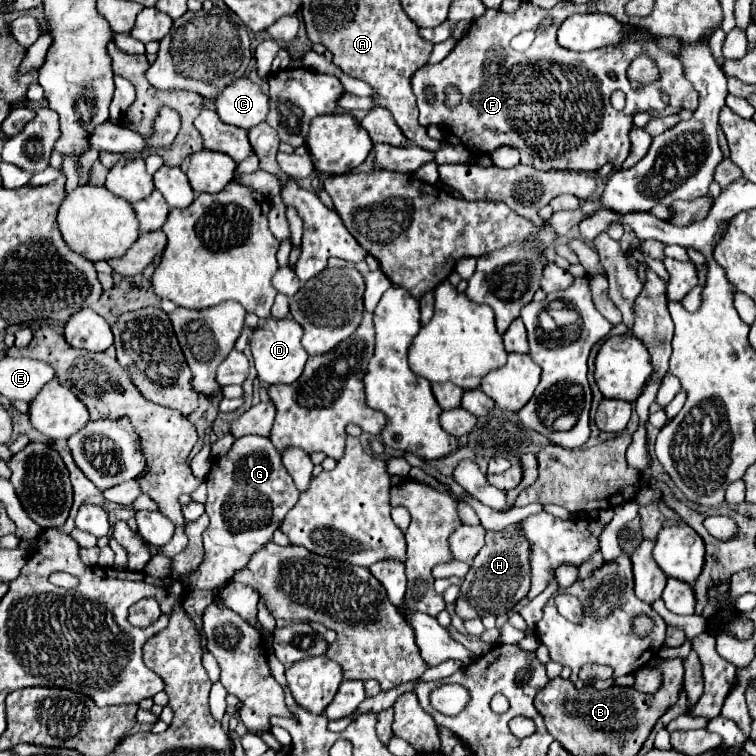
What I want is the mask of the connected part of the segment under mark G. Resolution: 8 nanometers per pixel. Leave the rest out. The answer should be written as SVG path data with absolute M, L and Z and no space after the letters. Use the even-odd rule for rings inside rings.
M244 436L244 438L236 440L232 444L230 452L220 456L214 462L210 474L206 476L206 484L208 484L206 514L210 516L210 526L204 530L206 554L204 554L200 568L186 578L188 594L192 594L192 592L210 594L214 588L218 588L220 584L226 584L236 572L240 572L248 564L250 556L254 556L256 550L264 548L264 544L268 544L272 540L274 530L278 530L280 522L284 520L288 510L294 508L294 504L300 496L290 474L286 472L282 460L280 460L280 454L272 446L272 442L262 436Z

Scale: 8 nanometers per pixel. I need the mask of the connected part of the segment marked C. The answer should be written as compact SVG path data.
M240 78L218 94L216 112L224 124L250 130L266 120L268 96L252 80Z

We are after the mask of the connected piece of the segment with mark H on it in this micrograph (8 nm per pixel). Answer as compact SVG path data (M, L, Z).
M512 526L502 532L486 532L486 544L476 554L470 572L460 588L460 598L456 600L456 614L462 620L482 618L488 614L498 616L500 604L516 604L530 590L530 546Z

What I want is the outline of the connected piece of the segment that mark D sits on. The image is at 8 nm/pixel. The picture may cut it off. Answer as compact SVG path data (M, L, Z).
M292 318L264 320L250 336L250 348L252 348L252 358L258 370L258 378L266 384L280 384L280 382L292 384L294 380L298 380L308 360L308 354L304 352L300 340L302 340L302 328Z

